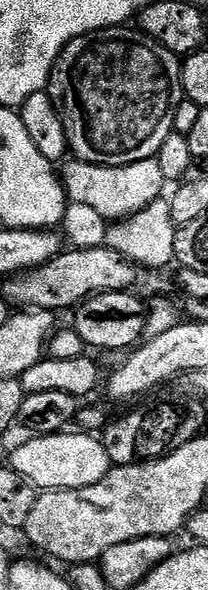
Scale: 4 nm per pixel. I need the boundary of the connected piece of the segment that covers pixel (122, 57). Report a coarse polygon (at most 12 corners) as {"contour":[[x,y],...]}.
{"contour":[[132,27],[74,38],[46,90],[81,161],[155,158],[177,54]]}

